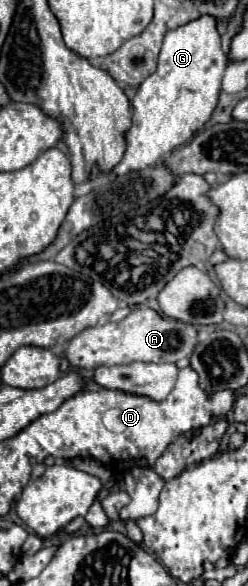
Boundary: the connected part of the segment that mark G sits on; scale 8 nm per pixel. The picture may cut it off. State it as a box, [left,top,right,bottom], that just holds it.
[110,17,228,175]

